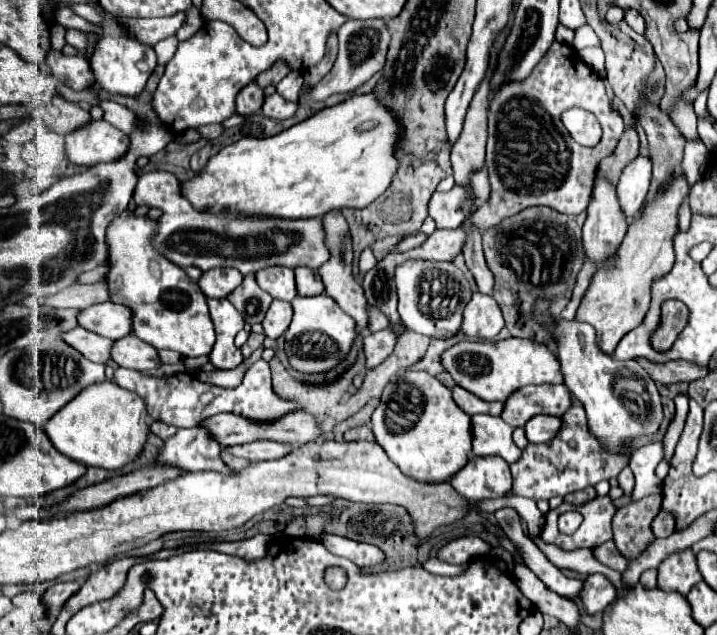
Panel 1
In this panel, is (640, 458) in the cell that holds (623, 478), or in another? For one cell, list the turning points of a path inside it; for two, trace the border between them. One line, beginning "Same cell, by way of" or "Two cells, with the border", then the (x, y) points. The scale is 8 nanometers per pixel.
Two cells, with the border (628, 465), (635, 475), (635, 487), (633, 487), (633, 493), (631, 493), (631, 497)

